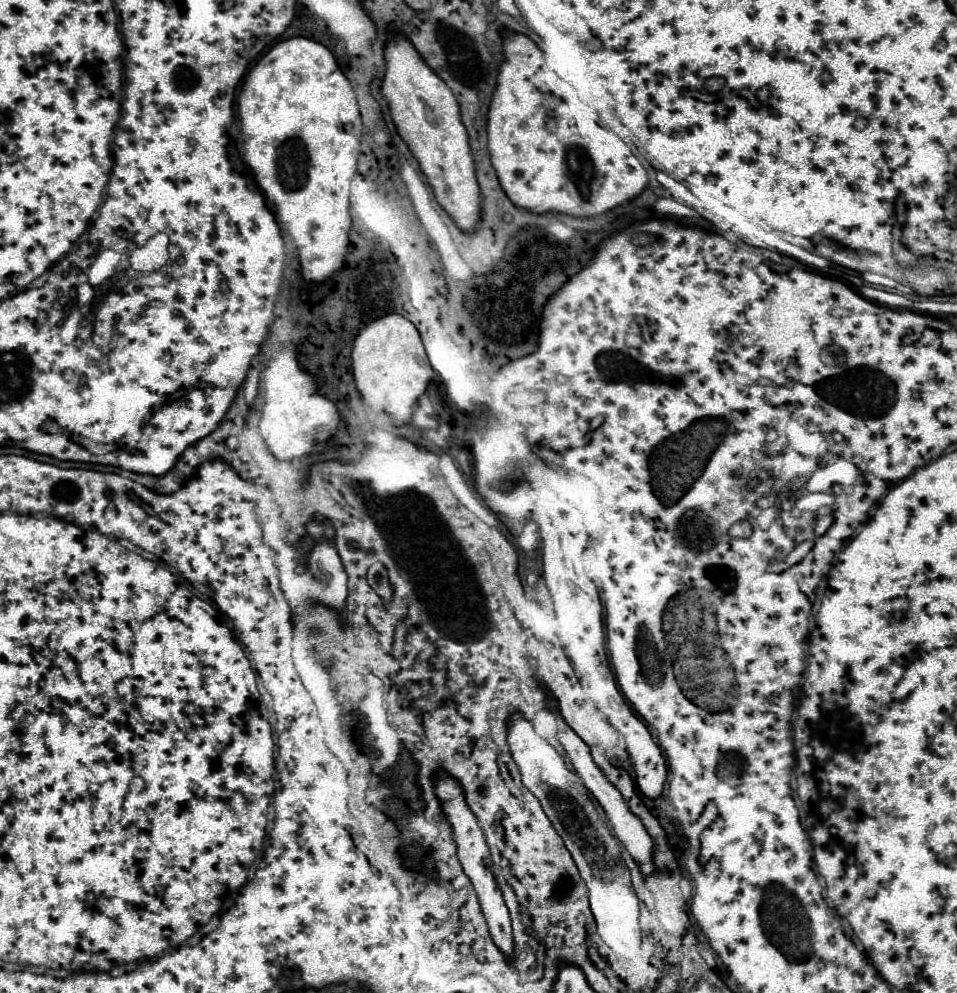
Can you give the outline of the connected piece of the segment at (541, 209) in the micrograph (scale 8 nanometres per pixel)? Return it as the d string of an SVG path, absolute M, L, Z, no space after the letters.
M520 33L504 35L506 63L502 63L500 67L498 87L492 95L488 111L488 151L498 181L502 183L502 189L516 207L522 207L524 211L534 211L536 215L562 213L584 219L584 217L598 217L614 207L626 205L644 191L648 183L646 169L616 133L600 127L584 111L566 103L564 89L550 91L556 97L542 95L544 91L540 92L535 82L539 81L536 73L544 69L546 62L544 54L526 35Z

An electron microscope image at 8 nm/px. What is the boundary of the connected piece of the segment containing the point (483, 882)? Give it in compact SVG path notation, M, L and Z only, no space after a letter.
M438 773L436 777L436 795L438 799L442 801L442 809L448 817L448 821L452 823L452 829L454 829L454 841L458 845L458 859L462 863L462 869L464 873L470 877L474 889L476 889L476 895L480 899L480 905L482 905L482 911L484 911L484 917L486 917L486 923L488 923L488 929L490 929L490 937L492 941L496 943L496 947L508 957L508 961L512 961L512 955L514 955L514 939L512 939L512 925L510 925L510 911L502 899L502 891L498 887L498 881L494 877L494 871L492 871L492 857L490 857L490 849L486 845L486 837L478 825L478 819L476 815L470 811L470 807L466 805L464 801L464 793L460 789L460 785L444 775L444 773Z

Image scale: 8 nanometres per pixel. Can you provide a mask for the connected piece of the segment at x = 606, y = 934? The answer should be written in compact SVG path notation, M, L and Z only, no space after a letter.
M520 713L508 719L508 743L512 757L520 767L522 783L542 803L544 813L562 837L580 871L580 877L588 887L590 909L596 919L600 939L616 953L620 949L626 951L630 947L638 947L642 941L638 925L640 911L638 897L630 881L630 871L622 861L622 851L608 823L596 813L594 803L590 801L586 789L580 785L580 777L566 767L562 755L552 745L548 745L548 741L536 735L532 723L526 721Z

